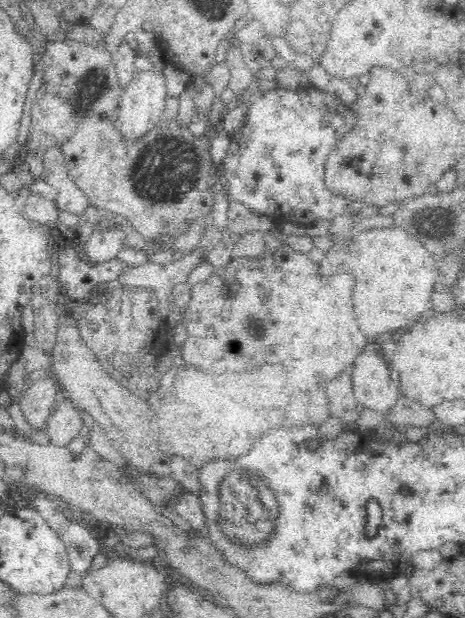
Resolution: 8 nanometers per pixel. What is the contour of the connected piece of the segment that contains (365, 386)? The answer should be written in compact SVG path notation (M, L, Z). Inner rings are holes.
M366 348L356 360L354 368L354 394L362 406L370 410L392 410L398 400L398 385L388 380L388 372L382 356L376 350Z

